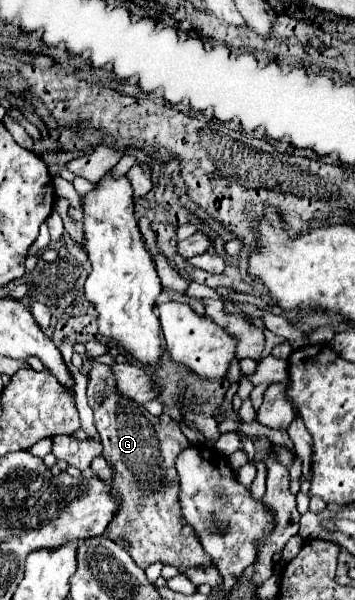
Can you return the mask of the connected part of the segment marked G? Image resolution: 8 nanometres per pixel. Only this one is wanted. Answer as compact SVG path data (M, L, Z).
M86 357L84 361L92 363L86 389L88 405L94 411L94 423L104 445L104 457L114 467L112 485L116 487L116 491L120 491L124 499L124 507L114 515L112 523L108 525L108 537L120 543L132 555L134 563L140 569L146 569L154 561L174 565L178 571L212 563L212 559L208 559L208 553L200 547L196 531L192 531L180 511L180 481L174 463L180 451L192 445L182 433L180 423L168 413L154 417L144 409L144 405L122 397L116 389L116 379L110 365L94 363L92 357Z

